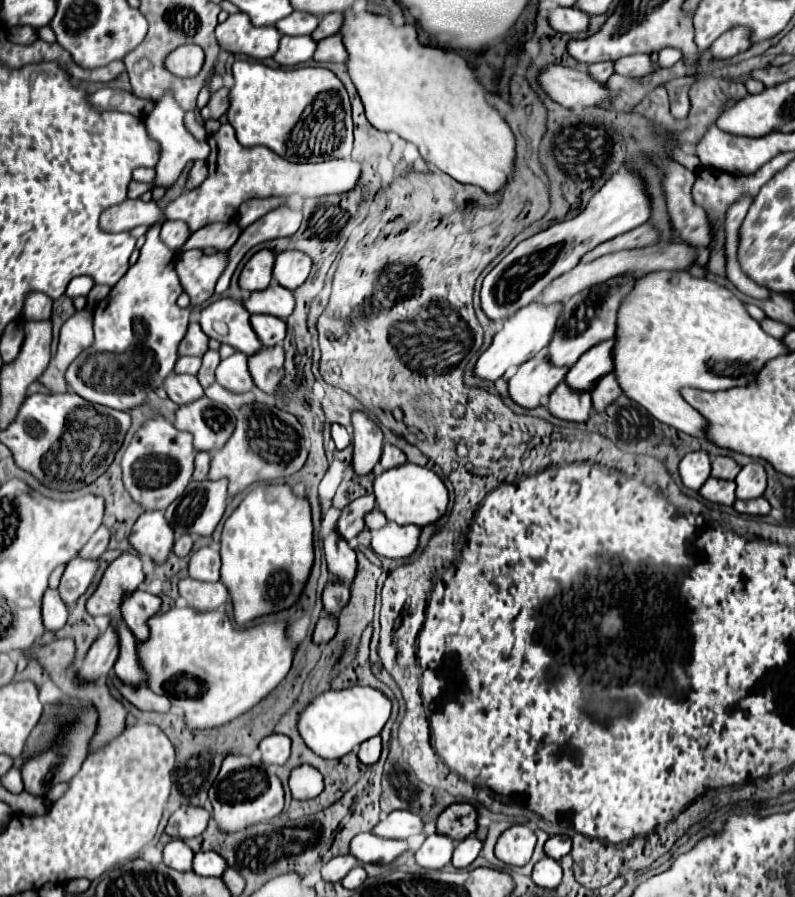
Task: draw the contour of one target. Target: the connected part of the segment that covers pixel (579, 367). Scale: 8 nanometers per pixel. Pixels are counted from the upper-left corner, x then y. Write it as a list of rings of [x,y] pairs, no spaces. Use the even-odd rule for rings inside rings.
[[[610,339],[610,341],[598,343],[590,351],[586,351],[578,359],[578,363],[566,373],[564,383],[580,393],[592,391],[594,383],[598,383],[598,379],[602,379],[604,375],[608,375],[614,369],[612,347],[614,347],[614,341]]]

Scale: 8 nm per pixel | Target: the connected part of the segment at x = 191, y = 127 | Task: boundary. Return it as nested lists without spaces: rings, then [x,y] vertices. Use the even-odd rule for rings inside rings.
[[[188,111],[184,117],[184,123],[187,130],[199,141],[204,141],[207,138],[207,133],[203,125],[199,125],[192,111]]]

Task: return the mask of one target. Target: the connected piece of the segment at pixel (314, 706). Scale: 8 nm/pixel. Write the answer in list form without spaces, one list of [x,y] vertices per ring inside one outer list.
[[[350,687],[342,691],[326,691],[316,697],[298,719],[304,743],[324,759],[340,759],[370,737],[380,735],[392,711],[392,701],[374,687]]]

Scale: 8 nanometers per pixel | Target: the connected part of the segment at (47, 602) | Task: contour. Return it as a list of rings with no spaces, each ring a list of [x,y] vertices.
[[[48,589],[44,593],[44,603],[42,603],[42,621],[46,631],[58,631],[64,627],[68,619],[68,607],[58,595],[58,589]]]

